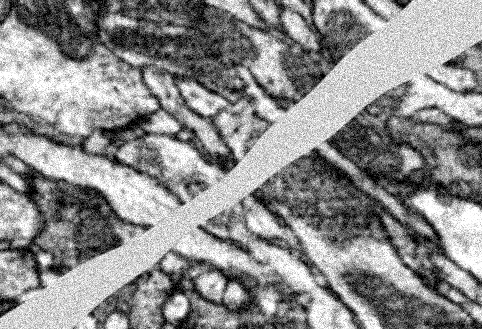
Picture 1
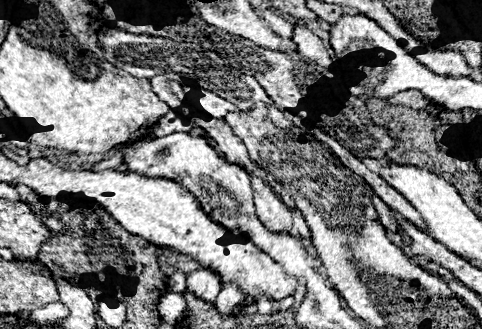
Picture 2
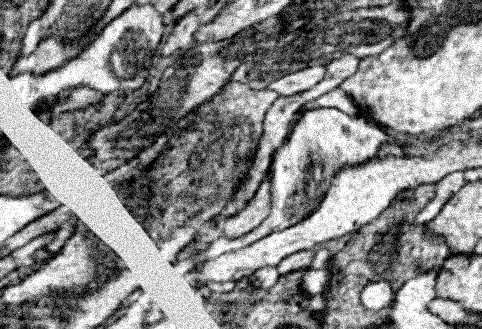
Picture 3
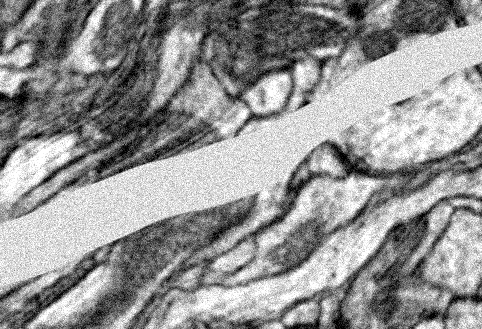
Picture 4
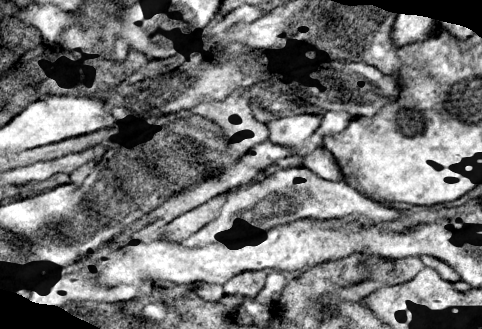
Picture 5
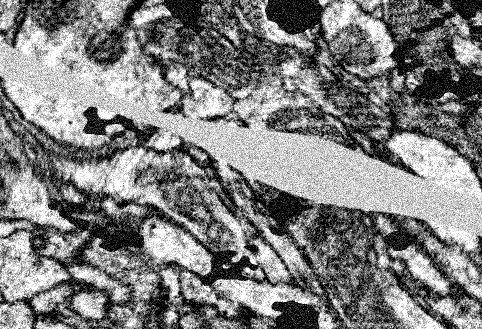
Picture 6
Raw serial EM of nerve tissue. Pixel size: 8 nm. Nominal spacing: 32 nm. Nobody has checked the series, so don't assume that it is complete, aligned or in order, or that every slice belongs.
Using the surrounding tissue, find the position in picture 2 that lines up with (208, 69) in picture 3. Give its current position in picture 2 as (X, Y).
(283, 81)

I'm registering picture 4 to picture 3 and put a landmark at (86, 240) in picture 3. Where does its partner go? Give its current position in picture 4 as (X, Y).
(124, 247)

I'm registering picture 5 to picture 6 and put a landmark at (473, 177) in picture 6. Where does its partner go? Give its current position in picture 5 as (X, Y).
(23, 117)

